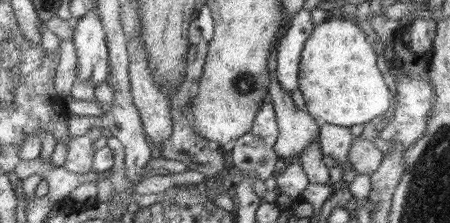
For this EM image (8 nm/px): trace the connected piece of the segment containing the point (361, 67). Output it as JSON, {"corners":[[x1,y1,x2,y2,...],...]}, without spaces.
{"corners":[[328,19,306,39,299,62,299,86,307,111,318,122,334,126,364,125,390,108,392,92,376,66,376,52,355,20]]}

